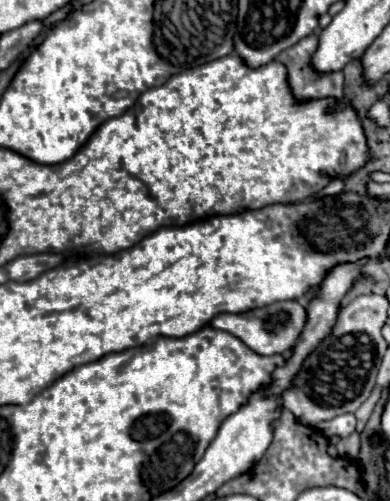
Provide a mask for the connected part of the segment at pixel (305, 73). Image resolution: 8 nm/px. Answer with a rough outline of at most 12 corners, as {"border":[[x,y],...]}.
{"border":[[306,36],[276,60],[286,66],[298,102],[342,100],[344,74],[318,74],[310,56],[318,36]]}

